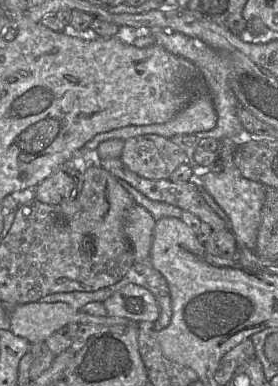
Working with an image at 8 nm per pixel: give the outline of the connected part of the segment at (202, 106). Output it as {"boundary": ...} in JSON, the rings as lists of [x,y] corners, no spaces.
{"boundary":[[[202,92],[166,123],[130,125],[99,133],[83,147],[76,150],[74,155],[75,157],[82,157],[85,150],[95,150],[101,142],[109,139],[127,140],[131,137],[145,134],[157,134],[170,139],[176,135],[210,131],[216,125],[217,114],[213,100],[208,92]]]}

